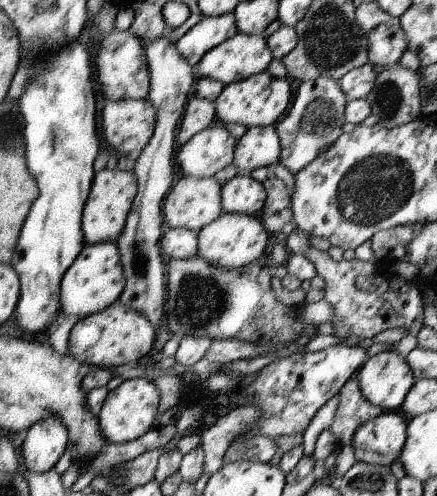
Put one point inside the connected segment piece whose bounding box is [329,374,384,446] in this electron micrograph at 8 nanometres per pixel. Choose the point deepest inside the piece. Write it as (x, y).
(353, 409)

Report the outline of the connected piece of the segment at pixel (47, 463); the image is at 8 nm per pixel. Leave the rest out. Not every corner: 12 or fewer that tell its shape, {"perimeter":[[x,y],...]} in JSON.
{"perimeter":[[58,416],[34,424],[19,447],[32,472],[54,469],[68,445]]}

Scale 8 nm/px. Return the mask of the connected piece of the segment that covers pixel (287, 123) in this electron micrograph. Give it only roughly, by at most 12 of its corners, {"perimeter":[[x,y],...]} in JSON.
{"perimeter":[[302,81],[275,125],[296,174],[342,136],[346,94]]}

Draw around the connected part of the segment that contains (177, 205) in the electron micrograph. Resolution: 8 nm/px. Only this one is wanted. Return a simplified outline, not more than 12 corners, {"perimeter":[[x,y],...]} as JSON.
{"perimeter":[[186,176],[162,204],[165,227],[198,233],[222,214],[221,184]]}

